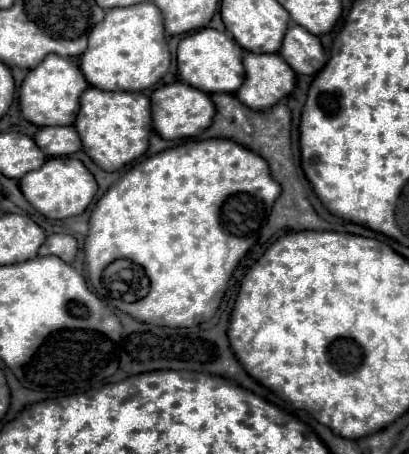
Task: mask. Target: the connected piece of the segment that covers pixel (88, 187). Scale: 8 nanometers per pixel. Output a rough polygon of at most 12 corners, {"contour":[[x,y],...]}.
{"contour":[[75,157],[47,159],[19,181],[49,219],[81,215],[97,193]]}

